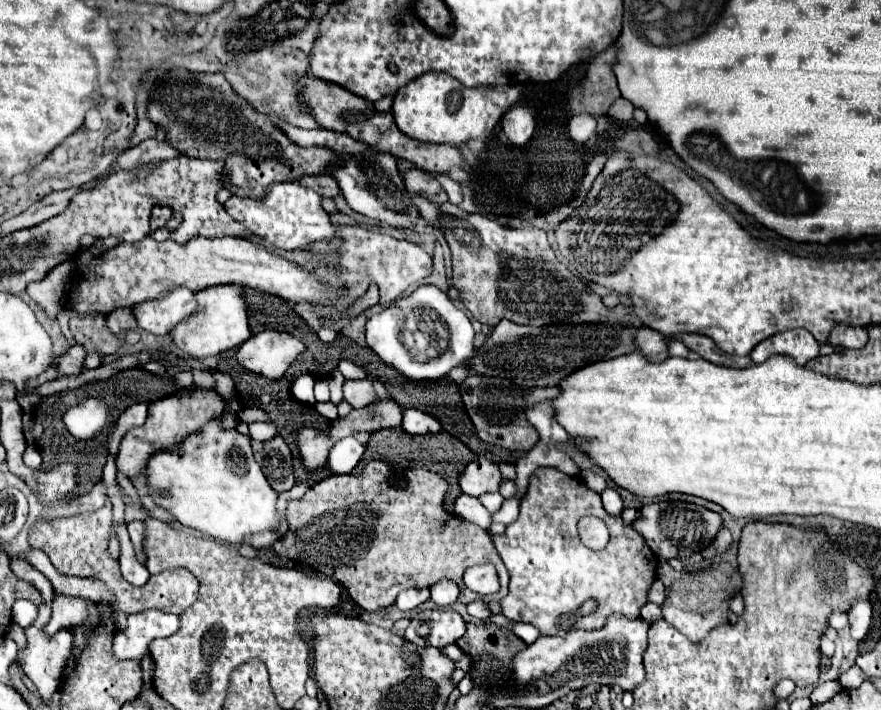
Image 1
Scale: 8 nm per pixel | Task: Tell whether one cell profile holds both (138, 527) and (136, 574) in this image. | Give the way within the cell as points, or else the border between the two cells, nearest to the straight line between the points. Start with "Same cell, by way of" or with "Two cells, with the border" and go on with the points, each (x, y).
Two cells, with the border (126, 524), (128, 526), (128, 533), (130, 539), (134, 544), (134, 549), (137, 558), (142, 563), (145, 563)

